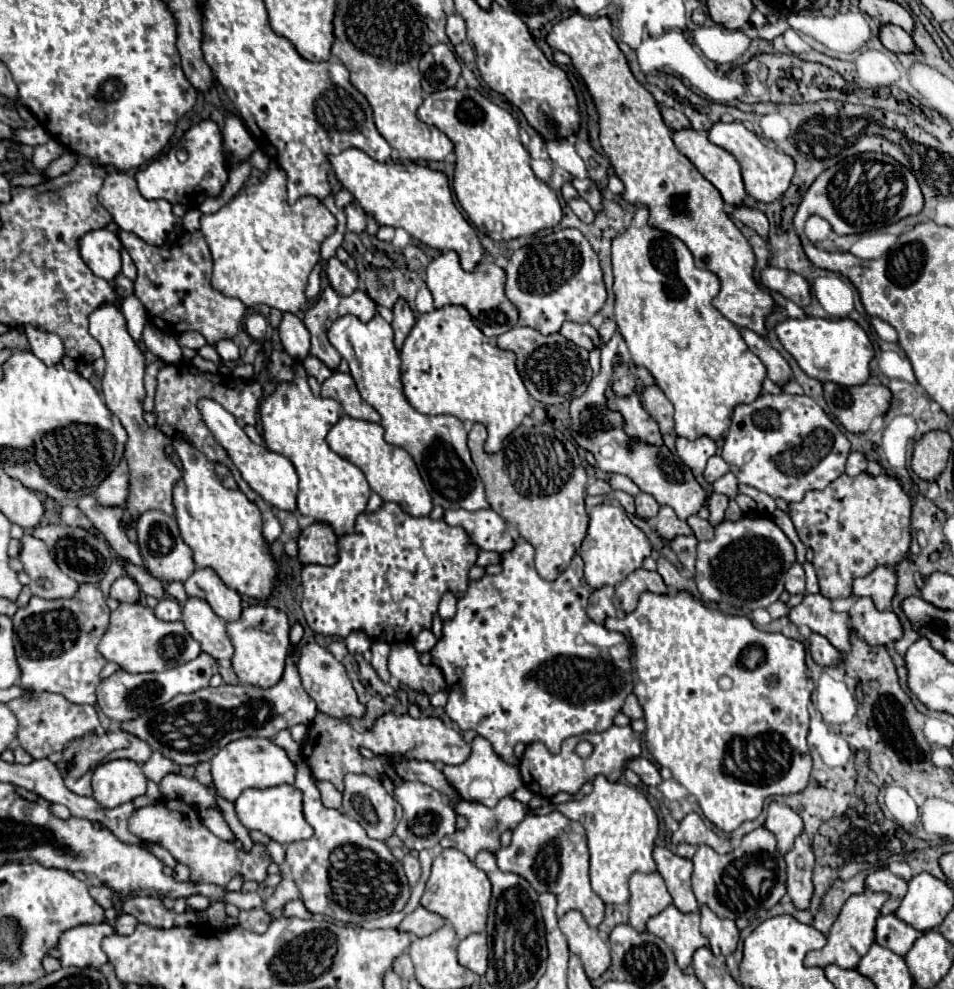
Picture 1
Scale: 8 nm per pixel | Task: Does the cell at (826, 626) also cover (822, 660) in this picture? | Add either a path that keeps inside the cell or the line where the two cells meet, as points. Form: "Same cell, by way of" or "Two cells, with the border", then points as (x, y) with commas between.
Two cells, with the border (809, 633), (825, 636), (839, 652), (842, 652), (842, 655)

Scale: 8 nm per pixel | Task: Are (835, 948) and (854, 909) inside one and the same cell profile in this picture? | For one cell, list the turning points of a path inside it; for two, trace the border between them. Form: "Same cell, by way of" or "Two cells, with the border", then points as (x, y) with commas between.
Same cell, by way of (846, 929)

